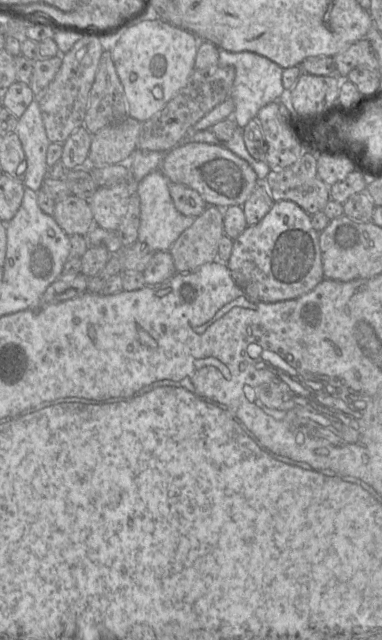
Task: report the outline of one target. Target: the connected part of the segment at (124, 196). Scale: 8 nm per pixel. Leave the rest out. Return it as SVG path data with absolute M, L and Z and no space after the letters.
M128 184L99 187L88 199L95 225L117 231L127 213L133 188L134 186Z

